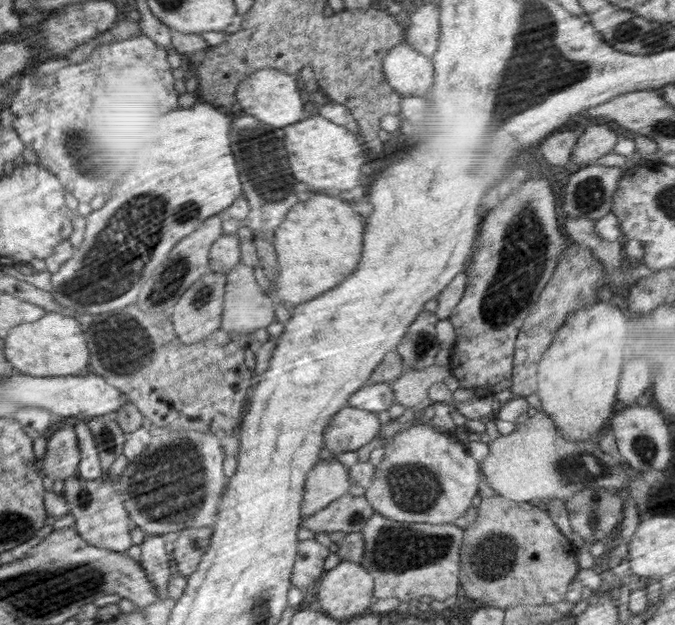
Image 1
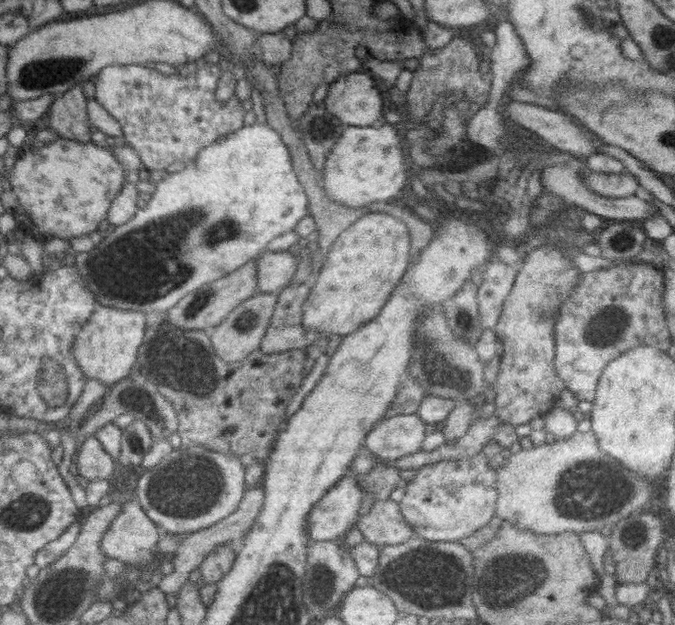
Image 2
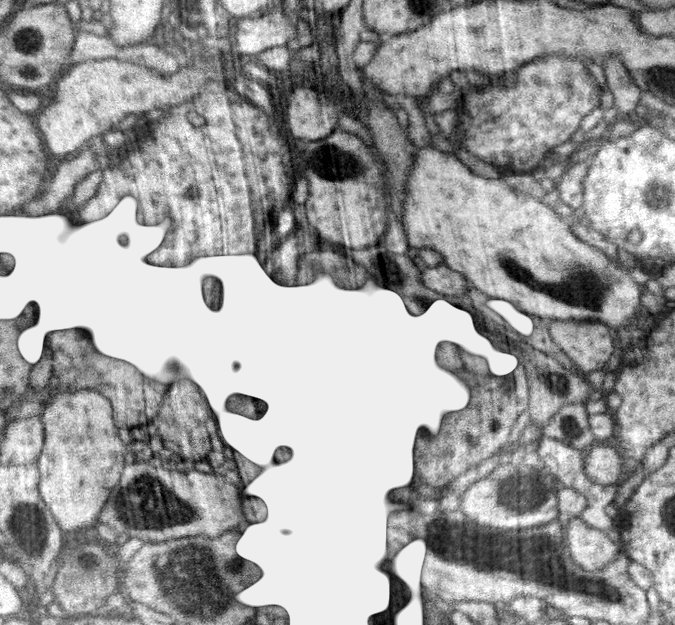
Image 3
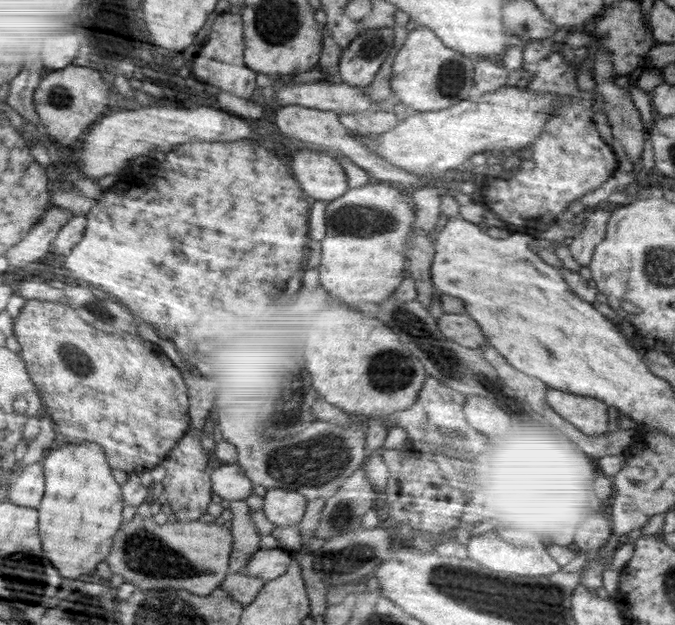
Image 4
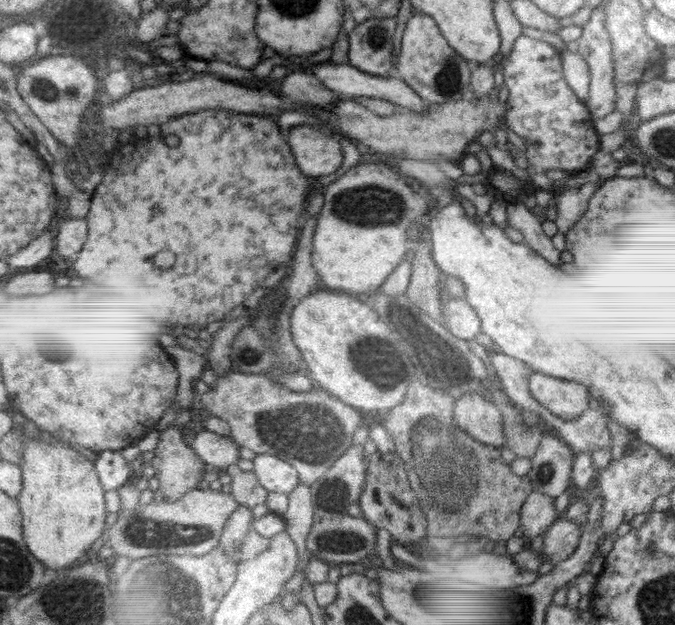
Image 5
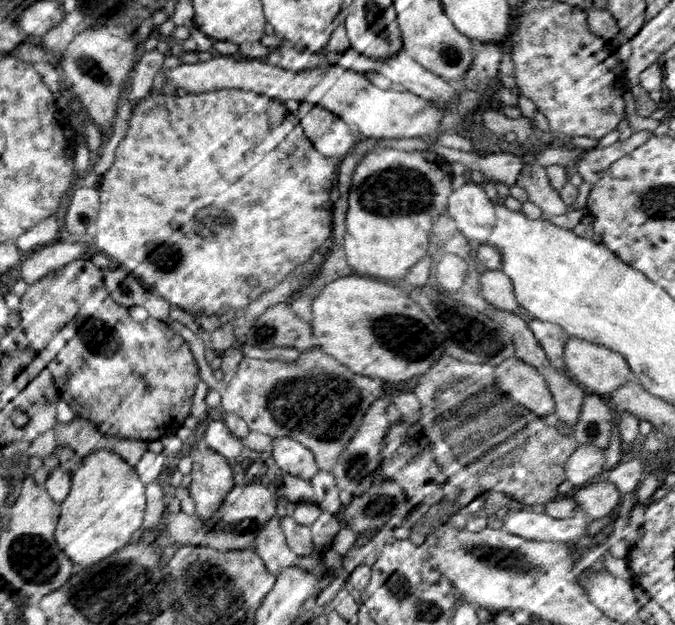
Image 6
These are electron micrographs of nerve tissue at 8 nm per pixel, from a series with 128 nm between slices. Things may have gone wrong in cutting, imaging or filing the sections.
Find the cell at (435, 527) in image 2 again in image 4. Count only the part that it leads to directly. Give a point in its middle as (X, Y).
(269, 564)

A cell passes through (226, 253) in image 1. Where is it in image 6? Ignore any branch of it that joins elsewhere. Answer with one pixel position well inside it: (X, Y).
(496, 287)

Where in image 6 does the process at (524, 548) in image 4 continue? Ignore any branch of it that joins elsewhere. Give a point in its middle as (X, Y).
(536, 527)

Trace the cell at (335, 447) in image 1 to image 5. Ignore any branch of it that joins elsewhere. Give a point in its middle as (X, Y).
(277, 476)

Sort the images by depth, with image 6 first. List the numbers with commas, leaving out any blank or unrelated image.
6, 5, 4, 3, 2, 1

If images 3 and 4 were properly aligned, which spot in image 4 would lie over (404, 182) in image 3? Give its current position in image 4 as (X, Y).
(420, 236)

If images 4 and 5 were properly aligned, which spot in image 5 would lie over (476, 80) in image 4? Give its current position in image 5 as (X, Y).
(471, 70)

